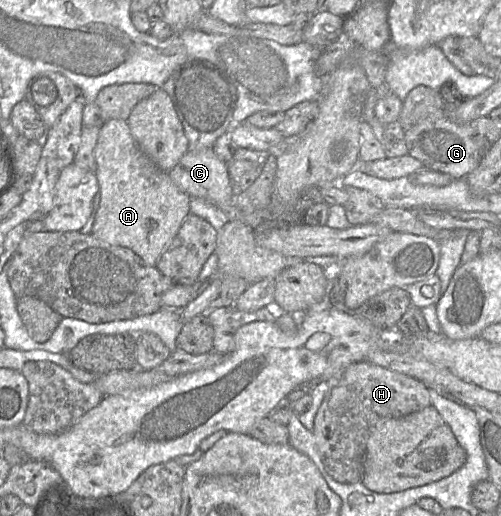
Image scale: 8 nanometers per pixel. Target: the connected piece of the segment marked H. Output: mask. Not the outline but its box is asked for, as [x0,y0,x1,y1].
[313,361,431,483]

